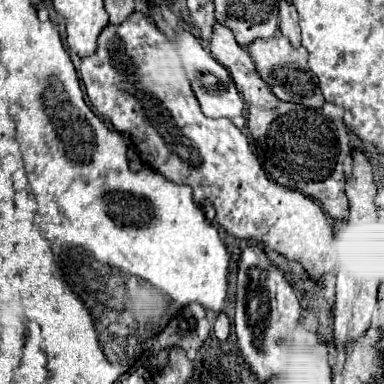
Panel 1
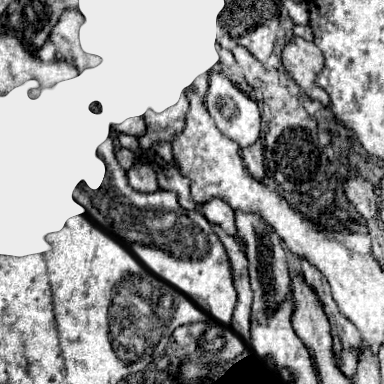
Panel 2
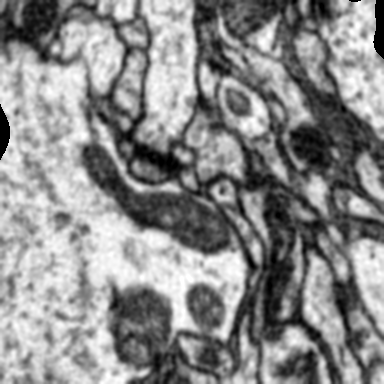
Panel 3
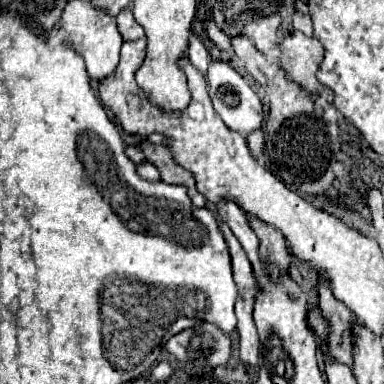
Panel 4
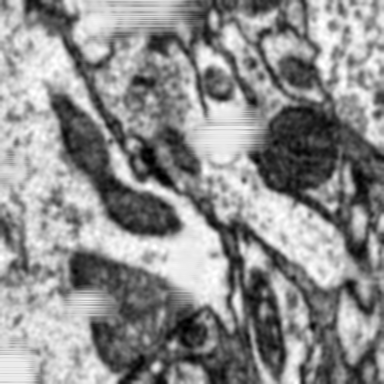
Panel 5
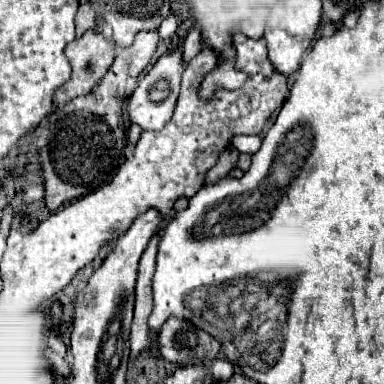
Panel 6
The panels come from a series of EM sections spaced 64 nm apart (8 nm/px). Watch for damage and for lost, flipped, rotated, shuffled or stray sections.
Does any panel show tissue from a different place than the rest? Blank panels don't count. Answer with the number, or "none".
none

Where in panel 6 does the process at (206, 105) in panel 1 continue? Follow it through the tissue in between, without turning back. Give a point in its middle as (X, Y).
(152, 105)

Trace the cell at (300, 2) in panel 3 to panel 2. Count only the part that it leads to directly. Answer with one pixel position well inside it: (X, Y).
(299, 13)

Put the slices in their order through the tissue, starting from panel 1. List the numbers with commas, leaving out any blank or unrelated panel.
1, 5, 6, 4, 2, 3

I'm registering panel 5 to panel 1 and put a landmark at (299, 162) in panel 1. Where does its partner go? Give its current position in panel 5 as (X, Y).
(295, 166)

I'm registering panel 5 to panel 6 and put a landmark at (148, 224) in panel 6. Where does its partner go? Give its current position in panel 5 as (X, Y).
(235, 224)

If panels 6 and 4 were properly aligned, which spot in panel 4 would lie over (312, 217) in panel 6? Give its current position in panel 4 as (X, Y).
(71, 217)

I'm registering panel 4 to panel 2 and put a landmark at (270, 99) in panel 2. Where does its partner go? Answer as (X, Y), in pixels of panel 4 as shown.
(276, 92)

